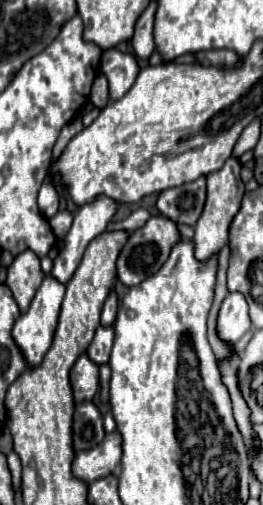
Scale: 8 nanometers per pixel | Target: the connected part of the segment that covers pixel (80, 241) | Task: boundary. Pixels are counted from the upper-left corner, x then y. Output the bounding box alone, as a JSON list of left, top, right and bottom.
[51,196,117,284]

